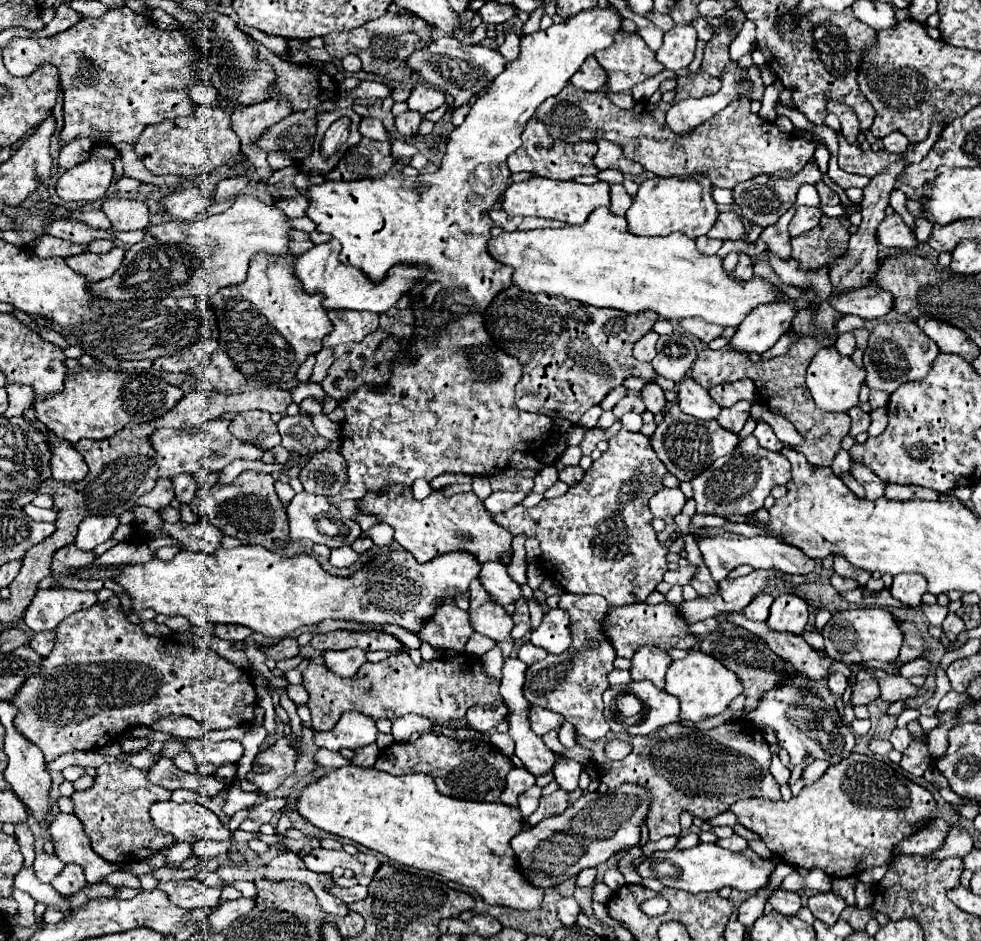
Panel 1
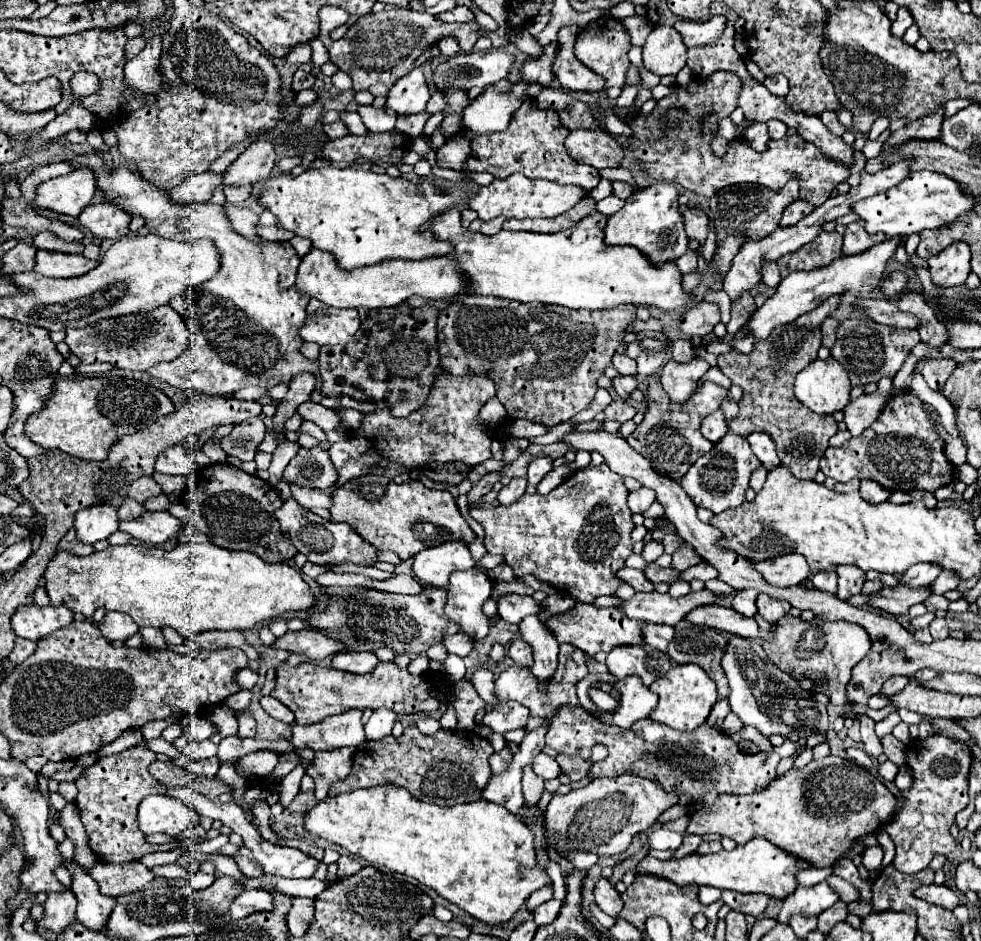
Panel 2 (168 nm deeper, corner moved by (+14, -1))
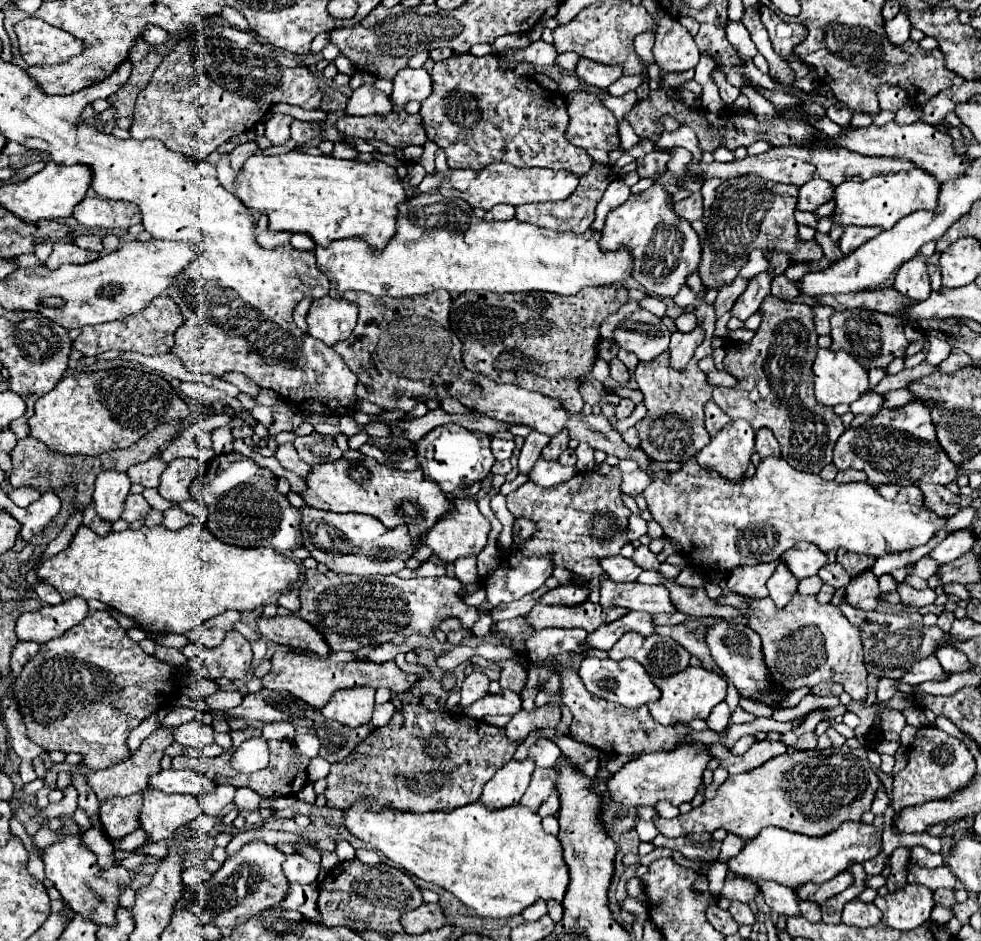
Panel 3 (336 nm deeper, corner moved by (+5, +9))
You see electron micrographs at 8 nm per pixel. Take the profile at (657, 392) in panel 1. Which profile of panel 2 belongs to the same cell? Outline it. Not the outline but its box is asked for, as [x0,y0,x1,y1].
[612,376,636,400]

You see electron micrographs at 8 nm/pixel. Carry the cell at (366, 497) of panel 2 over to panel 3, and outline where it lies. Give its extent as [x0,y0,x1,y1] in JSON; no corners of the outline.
[301,456,455,538]

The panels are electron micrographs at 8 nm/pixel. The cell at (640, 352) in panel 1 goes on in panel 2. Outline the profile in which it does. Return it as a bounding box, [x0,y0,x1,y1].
[612,354,636,376]

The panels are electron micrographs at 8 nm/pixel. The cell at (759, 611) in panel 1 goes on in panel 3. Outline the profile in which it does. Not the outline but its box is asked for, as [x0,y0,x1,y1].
[727,564,777,598]

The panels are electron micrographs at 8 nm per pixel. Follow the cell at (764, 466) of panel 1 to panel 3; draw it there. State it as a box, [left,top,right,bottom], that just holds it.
[697,420,755,482]

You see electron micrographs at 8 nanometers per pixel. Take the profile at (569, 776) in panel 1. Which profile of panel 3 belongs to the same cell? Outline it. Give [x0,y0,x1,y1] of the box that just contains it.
[529,738,561,768]

